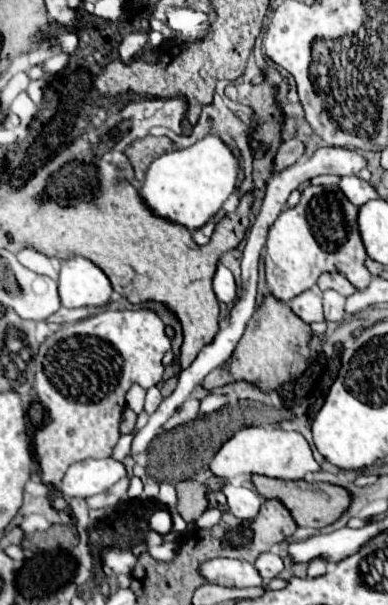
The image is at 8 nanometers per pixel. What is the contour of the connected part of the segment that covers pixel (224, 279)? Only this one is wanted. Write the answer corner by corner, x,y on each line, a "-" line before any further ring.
218,264
216,276
214,276
214,292
216,292
218,300
224,302
224,304
234,304
236,298
238,298
236,280
234,280
232,272
222,264

